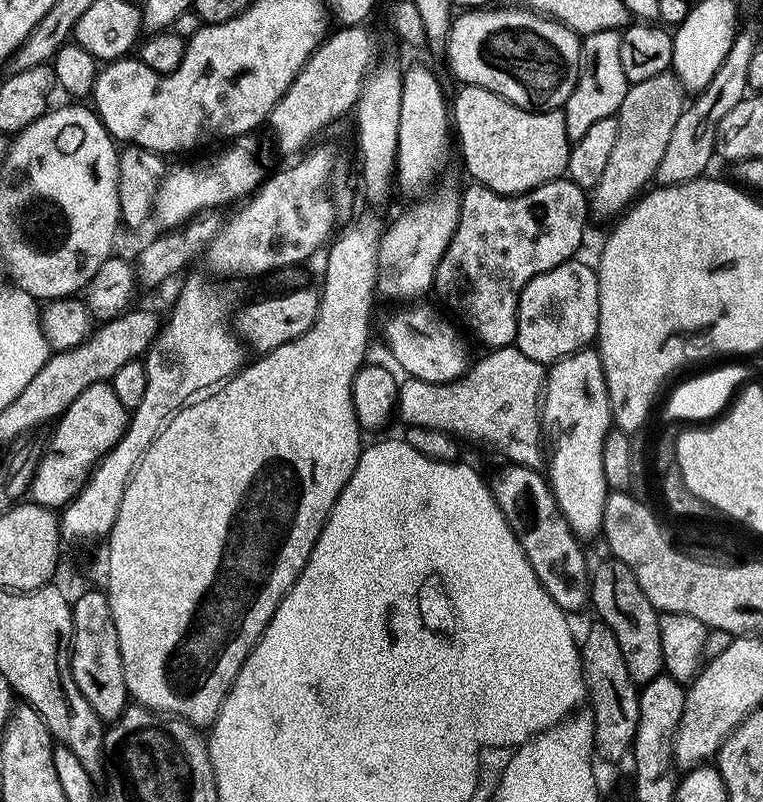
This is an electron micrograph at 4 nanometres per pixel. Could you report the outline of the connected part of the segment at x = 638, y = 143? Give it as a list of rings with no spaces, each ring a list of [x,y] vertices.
[[[671,71],[658,74],[654,78],[646,78],[646,82],[628,85],[626,98],[622,98],[620,111],[615,115],[618,122],[618,142],[614,142],[614,150],[606,162],[606,170],[602,170],[602,178],[598,178],[595,188],[590,192],[590,208],[595,215],[597,212],[600,216],[619,217],[653,183],[658,162],[662,162],[662,154],[666,154],[670,133],[674,131],[674,126],[685,107],[685,93]]]

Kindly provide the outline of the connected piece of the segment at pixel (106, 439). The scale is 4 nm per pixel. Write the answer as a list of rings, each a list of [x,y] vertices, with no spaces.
[[[111,383],[86,386],[74,402],[55,421],[56,429],[48,440],[48,448],[41,451],[36,462],[36,472],[30,485],[31,503],[41,504],[43,508],[63,510],[84,488],[93,468],[103,456],[122,438],[128,428],[129,409],[118,402]]]

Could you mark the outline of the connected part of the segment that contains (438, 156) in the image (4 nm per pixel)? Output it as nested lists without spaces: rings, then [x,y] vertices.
[[[412,64],[409,68],[405,67],[402,72],[402,106],[400,107],[400,121],[398,122],[398,146],[396,147],[396,171],[394,173],[394,180],[398,188],[400,184],[401,190],[406,195],[412,196],[408,198],[419,198],[433,187],[434,181],[437,179],[435,176],[439,174],[440,167],[443,166],[444,159],[448,156],[448,136],[450,140],[450,106],[446,101],[446,96],[444,100],[444,88],[440,85],[439,78],[424,64]]]

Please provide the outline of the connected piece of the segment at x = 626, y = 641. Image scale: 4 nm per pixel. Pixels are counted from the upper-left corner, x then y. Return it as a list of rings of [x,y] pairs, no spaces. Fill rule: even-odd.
[[[615,558],[595,561],[590,572],[590,604],[598,615],[599,623],[614,630],[618,646],[622,646],[622,658],[626,658],[626,670],[638,686],[643,686],[665,671],[662,658],[662,634],[660,633],[661,613],[650,604],[634,574],[625,562]]]

